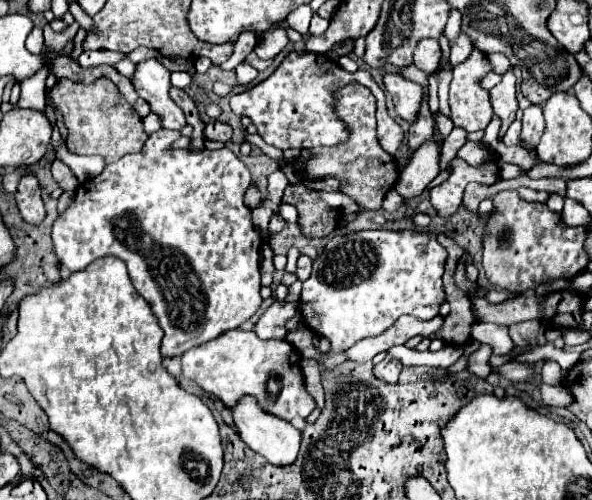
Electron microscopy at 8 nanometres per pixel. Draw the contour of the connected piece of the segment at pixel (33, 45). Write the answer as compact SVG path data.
M34 27L34 29L32 29L32 33L30 33L30 35L28 35L28 39L26 39L26 49L28 49L30 53L34 53L34 55L40 55L42 47L44 47L44 37L42 37L42 29Z

